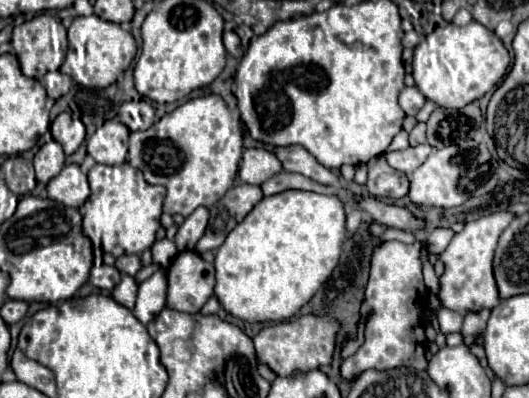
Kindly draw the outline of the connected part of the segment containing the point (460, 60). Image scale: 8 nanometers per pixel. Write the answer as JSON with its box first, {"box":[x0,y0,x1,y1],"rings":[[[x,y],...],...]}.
{"box":[413,20,511,108],"rings":[[[477,20],[467,26],[447,22],[445,26],[437,26],[431,34],[427,34],[425,40],[415,48],[413,78],[427,100],[433,100],[445,108],[461,108],[495,88],[505,76],[509,62],[511,58],[503,42]]]}

